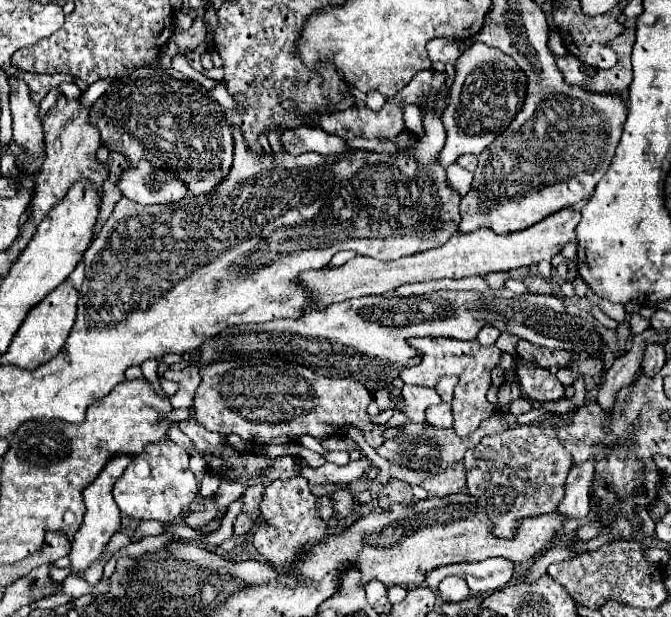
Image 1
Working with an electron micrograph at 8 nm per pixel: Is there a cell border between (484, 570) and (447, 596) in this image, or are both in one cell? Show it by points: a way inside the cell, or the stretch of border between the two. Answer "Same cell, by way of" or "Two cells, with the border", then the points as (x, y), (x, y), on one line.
Two cells, with the border (437, 593), (439, 585), (448, 576), (456, 575), (462, 577), (467, 582), (467, 585), (471, 590), (471, 594)

